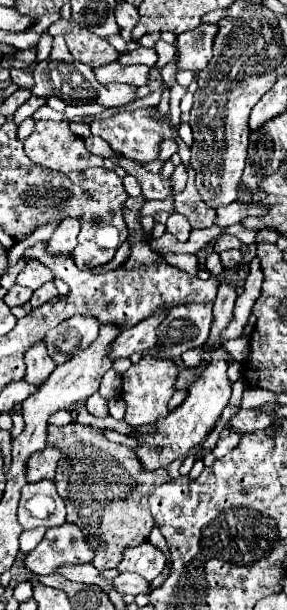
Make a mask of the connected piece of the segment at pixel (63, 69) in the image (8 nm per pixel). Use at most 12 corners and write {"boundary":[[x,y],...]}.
{"boundary":[[55,36],[35,68],[35,96],[105,108],[137,100],[137,86],[101,86]]}

